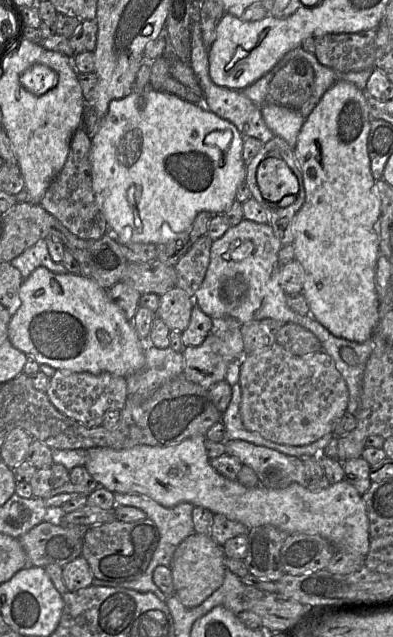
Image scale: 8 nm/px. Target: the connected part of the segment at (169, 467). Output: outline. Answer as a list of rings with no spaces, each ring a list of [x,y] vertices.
[[[199,435],[187,438],[174,446],[137,445],[127,449],[94,447],[87,450],[85,468],[99,486],[113,493],[145,495],[167,508],[180,503],[190,503],[206,508],[213,514],[222,514],[230,520],[240,522],[247,529],[270,525],[287,534],[319,535],[326,539],[336,551],[367,555],[371,536],[366,506],[362,495],[348,481],[344,479],[319,491],[312,491],[299,483],[293,483],[283,489],[268,489],[260,486],[247,488],[236,480],[223,477],[211,466],[204,440],[205,435]]]

